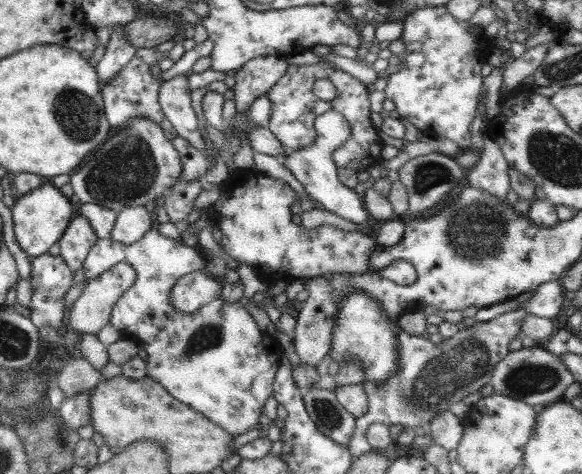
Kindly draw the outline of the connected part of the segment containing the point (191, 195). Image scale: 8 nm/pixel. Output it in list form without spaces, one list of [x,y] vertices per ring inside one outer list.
[[[199,180],[176,182],[168,189],[160,200],[163,209],[169,215],[169,222],[177,223],[186,219],[192,212],[194,200],[202,190]]]

